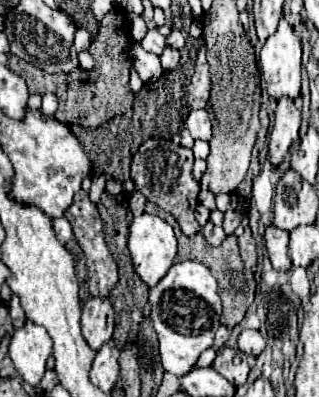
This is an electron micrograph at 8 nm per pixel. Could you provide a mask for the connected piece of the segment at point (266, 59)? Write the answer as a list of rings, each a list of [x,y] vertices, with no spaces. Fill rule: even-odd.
[[[280,18],[276,34],[264,42],[258,62],[270,98],[296,98],[300,94],[300,58],[300,38],[292,26]]]

